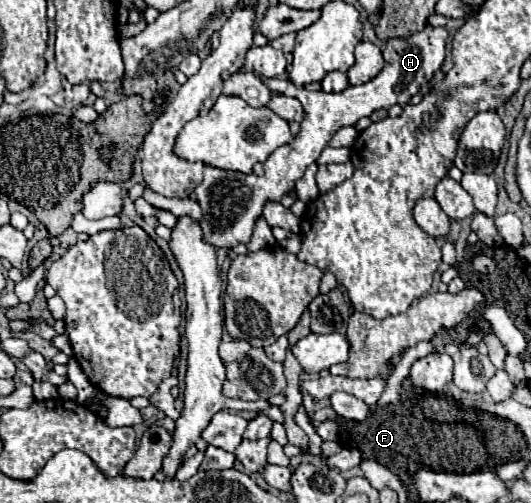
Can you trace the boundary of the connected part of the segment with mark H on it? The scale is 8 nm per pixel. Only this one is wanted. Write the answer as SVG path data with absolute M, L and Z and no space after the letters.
M428 25L424 31L400 41L388 41L382 55L386 57L384 69L364 85L350 85L342 93L306 91L290 81L282 79L262 79L272 94L290 95L300 99L304 107L304 119L300 133L284 147L278 147L266 161L266 175L244 175L238 171L224 171L216 167L204 169L204 181L196 187L196 197L202 207L204 219L200 221L204 239L214 247L234 247L236 243L248 243L256 219L262 215L262 207L268 201L280 201L282 195L294 191L296 179L304 175L304 169L314 163L322 149L328 145L332 135L342 127L354 127L358 119L370 117L372 111L390 109L392 105L408 105L408 101L440 71L446 57L446 27Z

